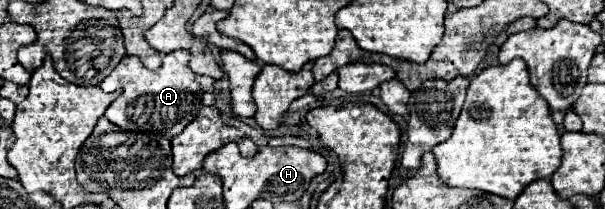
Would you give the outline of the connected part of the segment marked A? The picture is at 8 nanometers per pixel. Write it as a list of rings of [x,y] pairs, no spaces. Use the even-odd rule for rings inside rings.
[[[175,50],[165,54],[163,66],[153,72],[147,70],[133,56],[125,56],[115,70],[99,84],[105,92],[123,90],[121,96],[105,110],[105,118],[123,130],[139,130],[143,134],[177,136],[201,110],[201,88],[189,68],[189,50]]]

